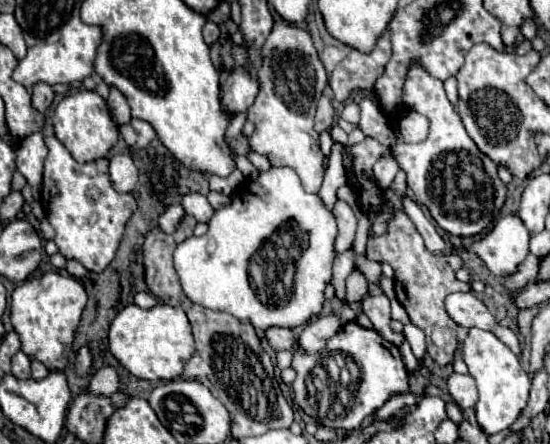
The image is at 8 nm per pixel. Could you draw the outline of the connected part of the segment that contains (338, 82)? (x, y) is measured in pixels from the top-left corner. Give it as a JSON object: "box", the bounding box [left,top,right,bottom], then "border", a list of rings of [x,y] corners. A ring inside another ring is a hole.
{"box":[330,35,392,101],"border":[[[384,35],[376,49],[370,55],[364,55],[360,51],[350,51],[348,57],[344,57],[330,75],[330,87],[334,91],[336,101],[346,101],[352,91],[360,87],[368,87],[368,91],[374,91],[376,79],[384,73],[386,63],[392,57],[392,43],[390,37]]]}

